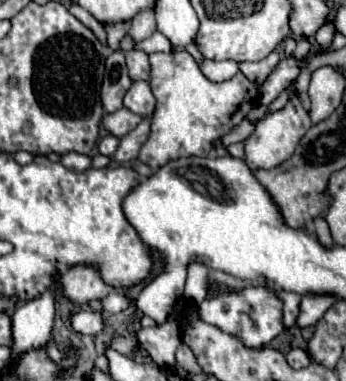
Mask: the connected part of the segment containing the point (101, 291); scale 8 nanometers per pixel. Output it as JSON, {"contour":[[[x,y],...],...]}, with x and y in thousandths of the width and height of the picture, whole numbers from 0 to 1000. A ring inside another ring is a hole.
{"contour":[[[220,693],[202,698],[185,719],[173,719],[173,745],[185,751],[185,777],[214,798],[243,798],[277,782],[306,782],[318,766],[341,761],[295,735],[289,709],[266,693]]]}

